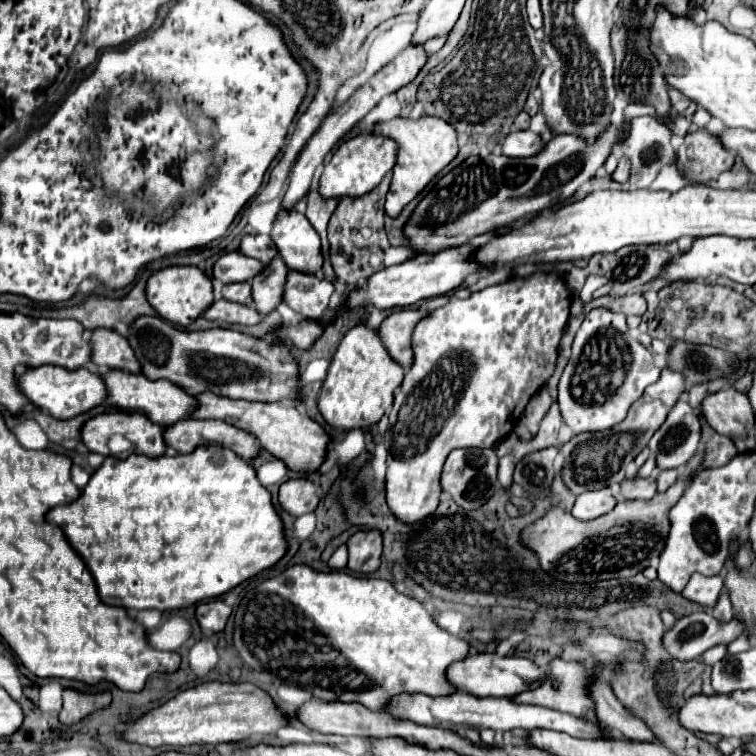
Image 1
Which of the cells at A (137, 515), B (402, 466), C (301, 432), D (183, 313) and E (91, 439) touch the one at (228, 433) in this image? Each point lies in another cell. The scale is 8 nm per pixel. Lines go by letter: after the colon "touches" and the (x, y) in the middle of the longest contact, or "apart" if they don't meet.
A: touches (219, 446)
B: apart
C: touches (231, 425)
D: apart
E: touches (164, 438)

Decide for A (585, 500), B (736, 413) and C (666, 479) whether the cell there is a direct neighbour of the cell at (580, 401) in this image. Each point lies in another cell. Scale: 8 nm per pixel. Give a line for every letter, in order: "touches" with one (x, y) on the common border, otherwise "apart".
A: apart
B: apart
C: apart

